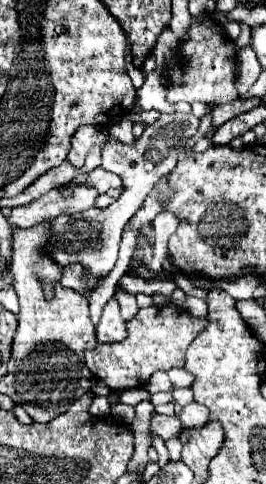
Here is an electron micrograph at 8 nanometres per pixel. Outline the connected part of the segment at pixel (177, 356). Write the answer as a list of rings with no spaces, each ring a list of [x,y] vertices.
[[[167,304],[161,308],[149,306],[139,308],[137,316],[127,320],[127,338],[115,344],[97,344],[93,350],[85,352],[85,364],[95,380],[105,382],[113,392],[123,392],[127,388],[145,386],[149,376],[157,370],[181,368],[185,362],[185,350],[191,340],[205,328],[205,320],[195,320],[181,308]]]

